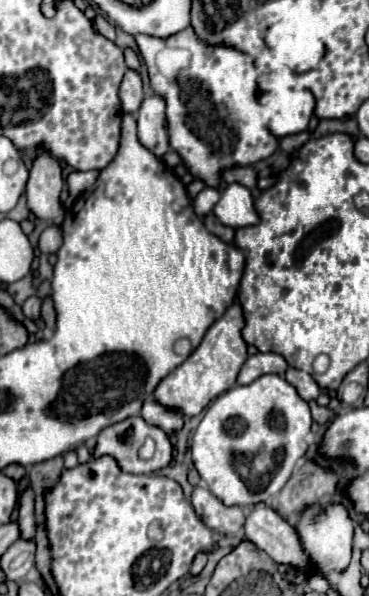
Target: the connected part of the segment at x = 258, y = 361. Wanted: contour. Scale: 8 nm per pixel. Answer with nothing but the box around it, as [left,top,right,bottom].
[238,353,288,385]

